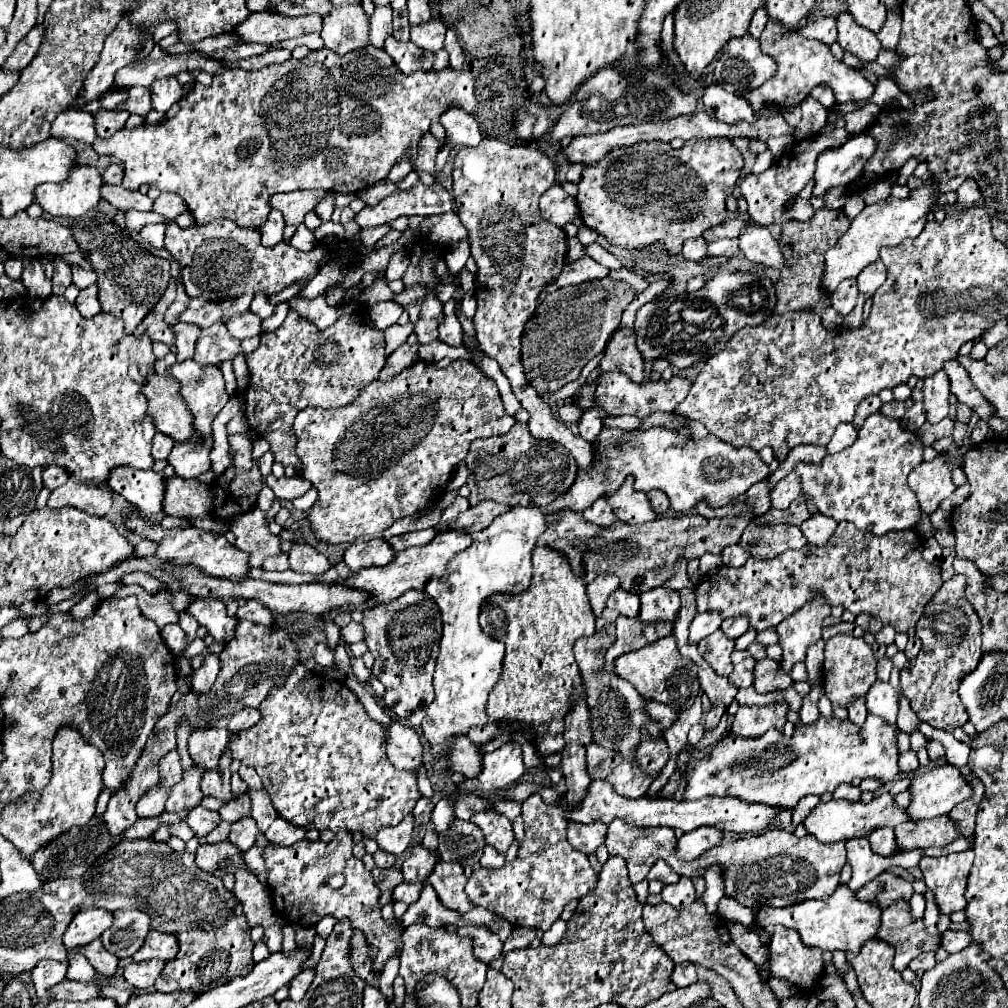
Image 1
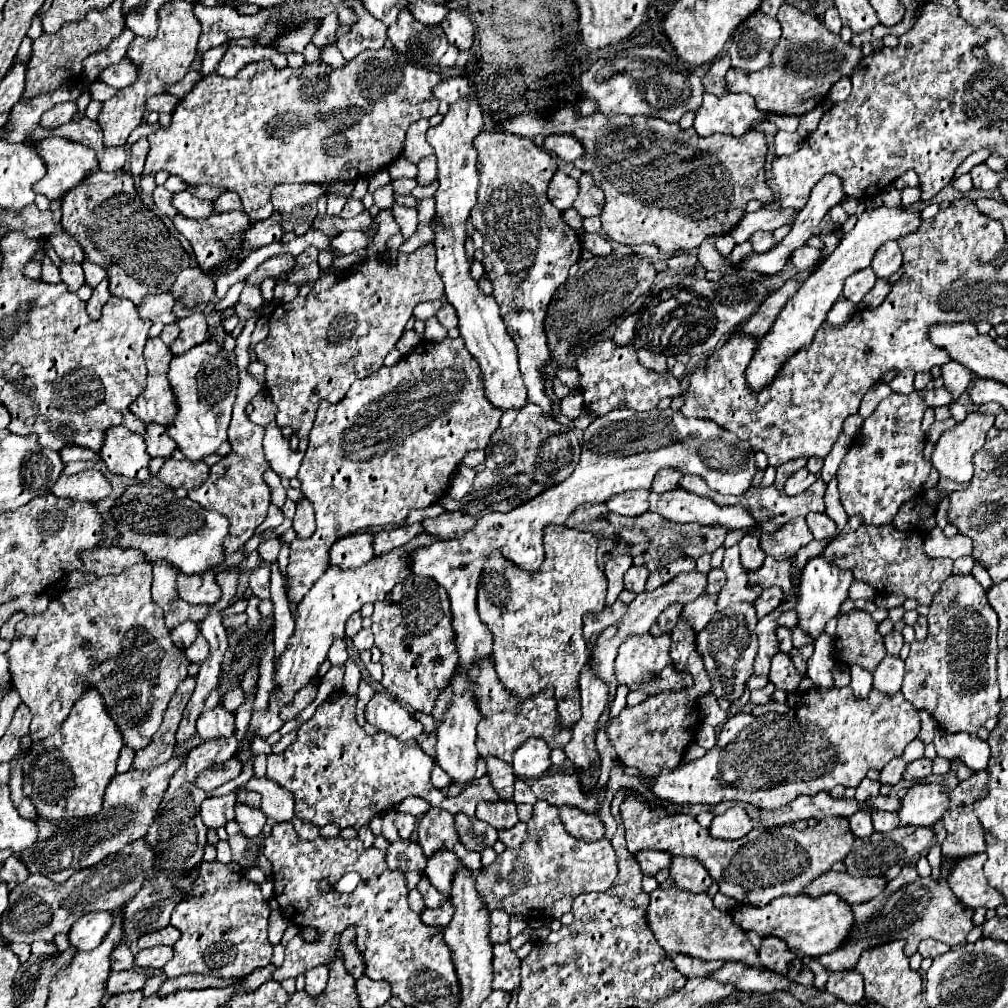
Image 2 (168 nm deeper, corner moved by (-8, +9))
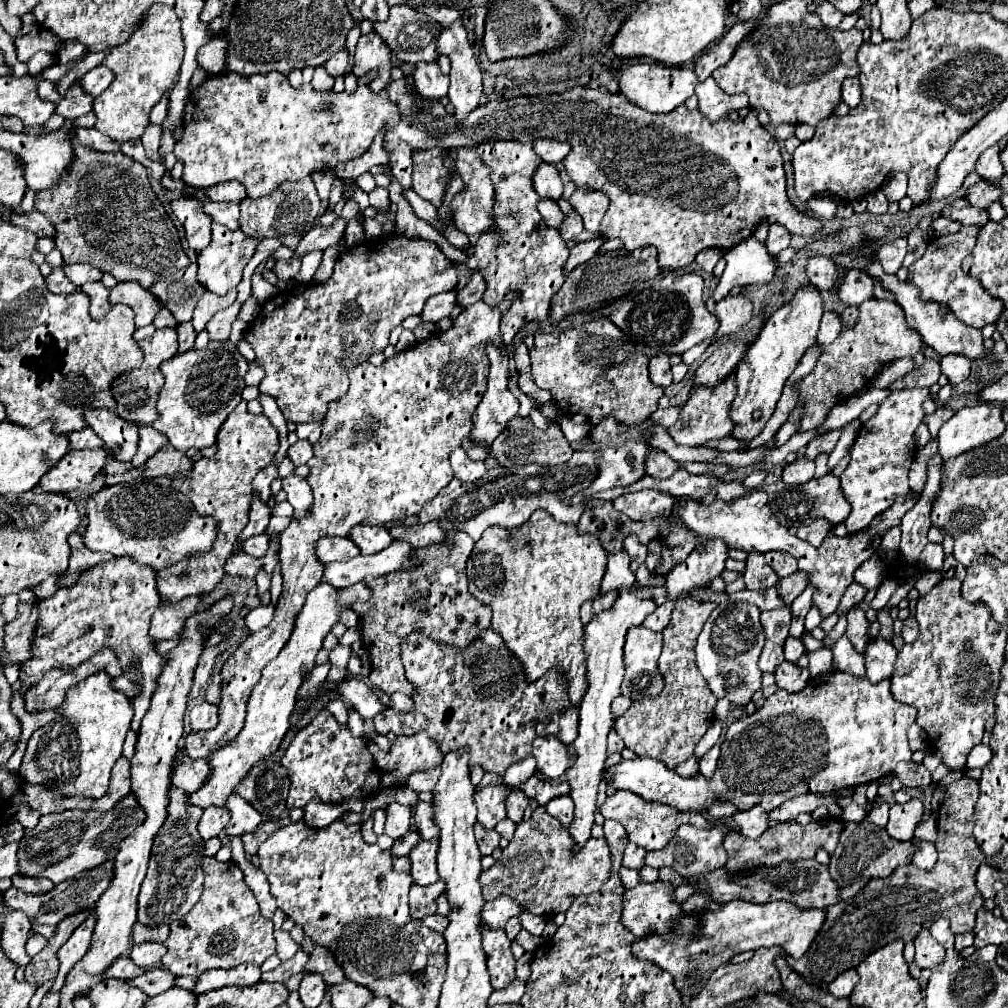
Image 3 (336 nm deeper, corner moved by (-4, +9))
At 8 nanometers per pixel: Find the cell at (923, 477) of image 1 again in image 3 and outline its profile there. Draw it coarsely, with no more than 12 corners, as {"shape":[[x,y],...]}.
{"shape":[[993,403],[959,409],[937,435],[943,461],[1005,431]]}

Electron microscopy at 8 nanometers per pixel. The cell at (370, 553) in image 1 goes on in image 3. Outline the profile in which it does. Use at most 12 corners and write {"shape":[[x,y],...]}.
{"shape":[[325,537],[317,557],[325,565],[349,561],[357,545],[349,537]]}

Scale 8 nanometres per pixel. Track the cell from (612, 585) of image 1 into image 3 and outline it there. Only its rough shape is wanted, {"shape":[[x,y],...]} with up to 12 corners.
{"shape":[[625,551],[609,555],[601,593],[631,587]]}

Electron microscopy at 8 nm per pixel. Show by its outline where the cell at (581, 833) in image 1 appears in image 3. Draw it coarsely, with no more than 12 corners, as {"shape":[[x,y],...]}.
{"shape":[[555,797],[547,803],[547,813],[561,825],[573,823],[573,799]]}

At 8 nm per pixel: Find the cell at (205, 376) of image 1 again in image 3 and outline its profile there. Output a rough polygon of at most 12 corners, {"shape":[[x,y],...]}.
{"shape":[[209,341],[161,365],[153,427],[177,451],[215,445],[247,359]]}

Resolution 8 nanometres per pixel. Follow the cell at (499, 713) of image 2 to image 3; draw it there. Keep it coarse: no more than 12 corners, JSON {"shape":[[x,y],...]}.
{"shape":[[501,635],[457,649],[401,641],[411,713],[425,733],[505,775],[535,737],[577,737],[563,673],[525,681]]}

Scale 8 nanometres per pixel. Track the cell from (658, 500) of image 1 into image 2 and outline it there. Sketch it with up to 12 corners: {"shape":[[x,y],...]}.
{"shape":[[661,469],[653,479],[651,491],[665,493],[677,489],[681,473]]}

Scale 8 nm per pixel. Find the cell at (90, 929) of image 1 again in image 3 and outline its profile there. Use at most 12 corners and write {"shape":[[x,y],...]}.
{"shape":[[89,915],[59,949],[60,967],[50,991],[67,971],[89,951],[95,917]]}

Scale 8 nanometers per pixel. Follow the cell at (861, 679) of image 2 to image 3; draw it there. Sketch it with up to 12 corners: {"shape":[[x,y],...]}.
{"shape":[[845,635],[833,645],[833,663],[865,679],[865,657]]}

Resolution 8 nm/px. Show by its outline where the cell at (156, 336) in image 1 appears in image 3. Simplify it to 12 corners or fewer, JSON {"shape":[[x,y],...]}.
{"shape":[[119,283],[109,301],[135,311],[135,325],[151,325],[161,301],[137,283]]}

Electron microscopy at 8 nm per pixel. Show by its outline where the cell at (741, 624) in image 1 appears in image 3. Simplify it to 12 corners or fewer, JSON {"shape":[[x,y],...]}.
{"shape":[[801,571],[779,579],[779,597],[789,605],[807,587]]}

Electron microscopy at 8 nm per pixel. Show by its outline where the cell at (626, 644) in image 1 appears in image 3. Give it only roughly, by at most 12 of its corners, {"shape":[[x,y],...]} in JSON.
{"shape":[[673,601],[657,607],[643,627],[663,631],[671,619]]}

